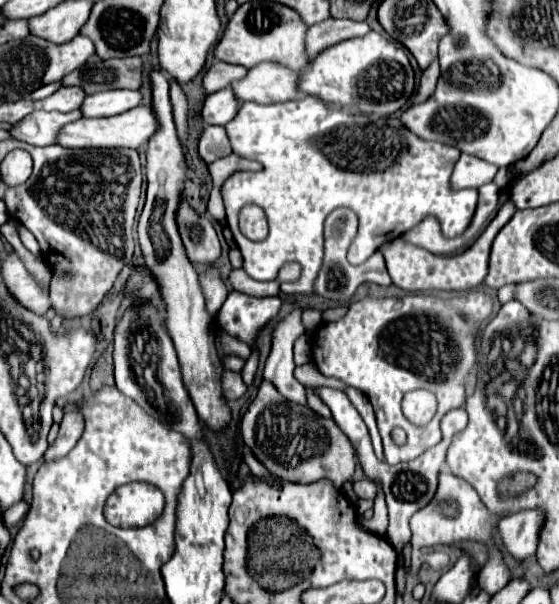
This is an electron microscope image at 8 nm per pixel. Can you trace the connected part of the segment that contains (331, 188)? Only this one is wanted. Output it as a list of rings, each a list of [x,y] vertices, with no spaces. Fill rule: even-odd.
[[[307,95],[307,97],[299,99],[299,101],[285,101],[285,103],[273,103],[273,105],[261,105],[261,103],[255,103],[255,101],[243,103],[241,109],[239,109],[239,113],[237,113],[237,117],[235,117],[233,121],[229,121],[229,123],[225,125],[225,129],[227,129],[227,133],[229,133],[229,139],[231,139],[231,145],[233,145],[233,153],[239,153],[241,157],[247,157],[247,159],[261,161],[261,165],[263,165],[263,169],[257,171],[257,173],[253,173],[253,171],[237,171],[237,173],[233,173],[231,177],[227,177],[227,179],[223,181],[223,185],[221,185],[221,197],[223,197],[223,203],[225,203],[225,211],[227,211],[227,225],[229,225],[231,233],[233,233],[233,237],[235,237],[235,243],[237,243],[239,249],[241,249],[241,255],[243,255],[243,269],[249,273],[249,277],[253,277],[253,279],[257,279],[257,281],[271,281],[271,279],[277,279],[279,269],[281,269],[285,263],[295,261],[295,263],[301,265],[301,277],[299,277],[297,281],[293,281],[293,283],[281,283],[281,291],[283,291],[285,295],[305,295],[305,297],[315,295],[315,279],[317,279],[317,275],[319,275],[319,271],[321,271],[321,265],[323,265],[323,249],[325,249],[325,247],[323,247],[323,243],[325,243],[325,241],[323,241],[323,225],[325,225],[327,215],[329,215],[333,209],[337,209],[337,207],[353,209],[355,215],[357,215],[357,219],[359,219],[359,231],[357,231],[357,235],[355,235],[355,239],[353,239],[353,243],[351,243],[351,247],[349,247],[349,263],[353,263],[353,265],[365,263],[381,245],[389,243],[391,239],[397,239],[399,235],[403,235],[405,231],[409,231],[411,227],[415,227],[415,225],[417,225],[423,217],[427,217],[427,215],[435,215],[435,217],[441,221],[441,231],[443,231],[443,237],[445,237],[445,239],[461,237],[461,235],[467,231],[467,227],[469,227],[469,223],[471,223],[471,219],[473,219],[473,213],[475,213],[475,207],[477,207],[478,202],[478,190],[467,189],[451,191],[451,187],[449,187],[449,177],[451,177],[453,165],[457,163],[461,151],[455,149],[455,147],[451,147],[451,145],[439,143],[439,141],[423,141],[421,137],[417,137],[415,133],[411,133],[411,131],[403,125],[403,121],[401,121],[399,117],[387,117],[387,119],[381,117],[381,119],[377,119],[377,121],[371,121],[371,119],[367,119],[367,117],[363,117],[363,115],[351,115],[351,113],[347,113],[347,111],[343,111],[343,109],[337,109],[337,107],[331,107],[331,105],[323,103],[321,99],[317,99],[317,97],[313,97],[313,95]],[[247,203],[259,205],[259,207],[265,211],[265,215],[267,215],[267,221],[269,221],[269,235],[267,235],[265,241],[249,241],[249,239],[245,239],[245,237],[241,235],[241,231],[239,231],[239,227],[237,227],[237,213],[239,213],[239,209],[241,209],[243,205],[247,205]]]

